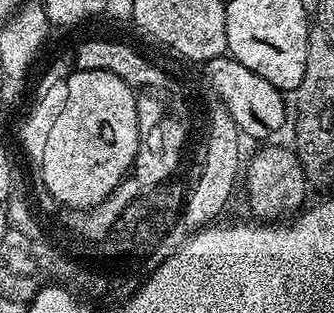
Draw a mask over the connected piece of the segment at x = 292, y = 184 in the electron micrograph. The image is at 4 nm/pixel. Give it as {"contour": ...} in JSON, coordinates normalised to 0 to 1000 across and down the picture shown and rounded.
{"contour":[[[826,454],[778,466],[754,502],[740,502],[725,537],[725,607],[743,623],[743,665],[778,709],[838,709],[913,661],[910,623],[928,604],[928,578],[904,543],[904,518],[871,470],[835,473]]]}

